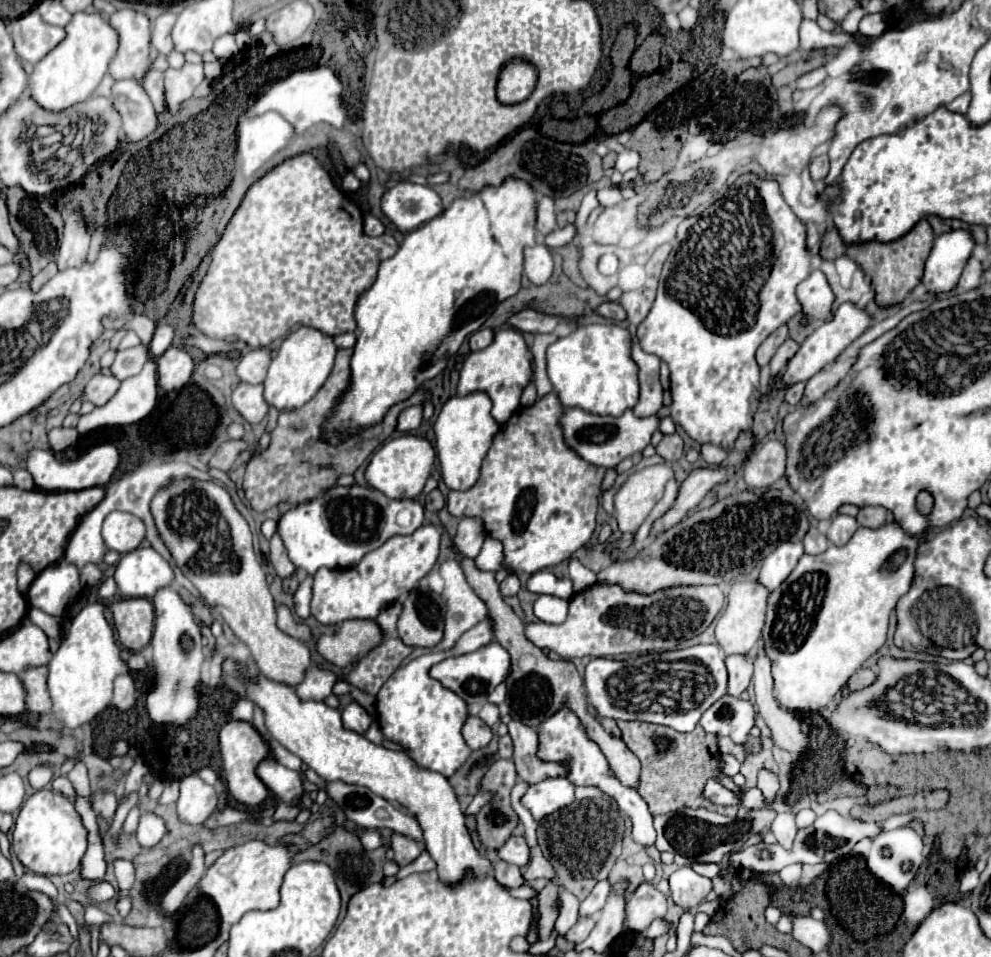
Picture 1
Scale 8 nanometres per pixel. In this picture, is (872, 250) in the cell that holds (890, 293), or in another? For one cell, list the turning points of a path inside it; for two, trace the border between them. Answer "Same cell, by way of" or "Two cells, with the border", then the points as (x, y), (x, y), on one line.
Same cell, by way of (886, 289)

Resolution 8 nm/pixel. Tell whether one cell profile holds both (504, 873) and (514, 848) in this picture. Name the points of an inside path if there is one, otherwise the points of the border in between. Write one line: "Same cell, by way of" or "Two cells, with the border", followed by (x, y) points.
Two cells, with the border (497, 859), (506, 861), (507, 863), (512, 863), (513, 865), (518, 865), (521, 869)

